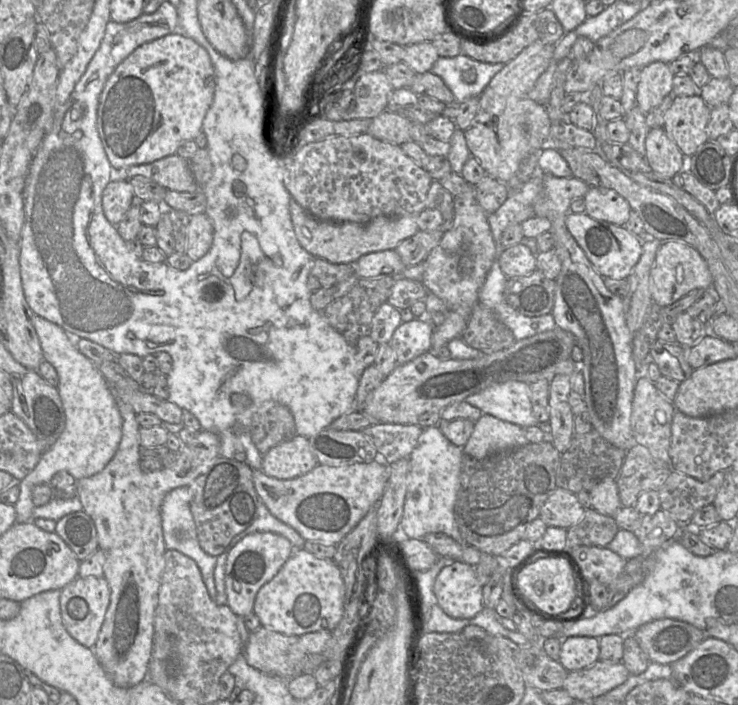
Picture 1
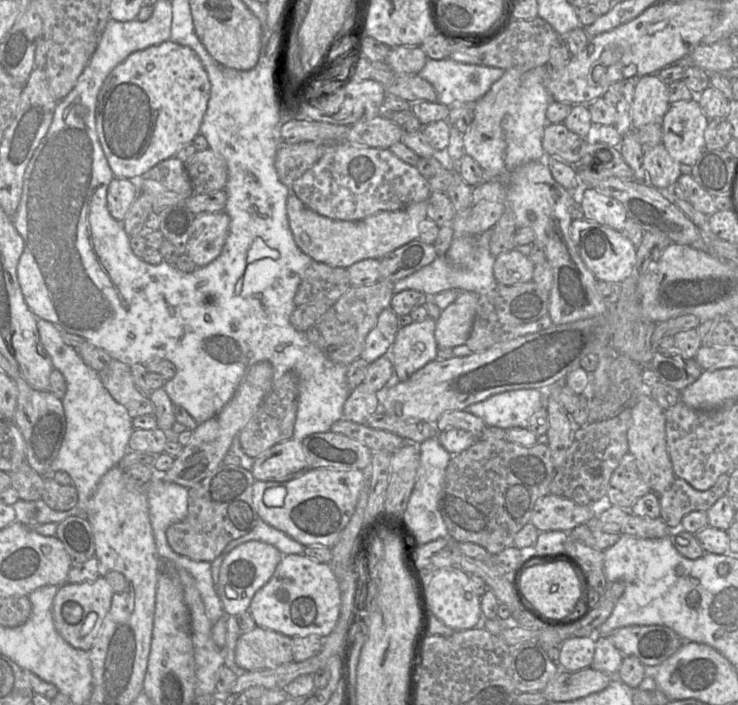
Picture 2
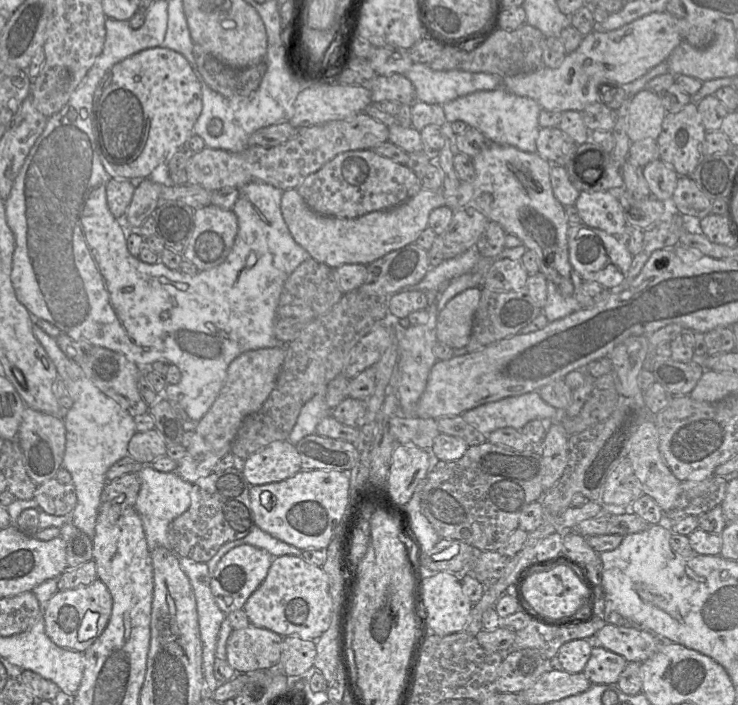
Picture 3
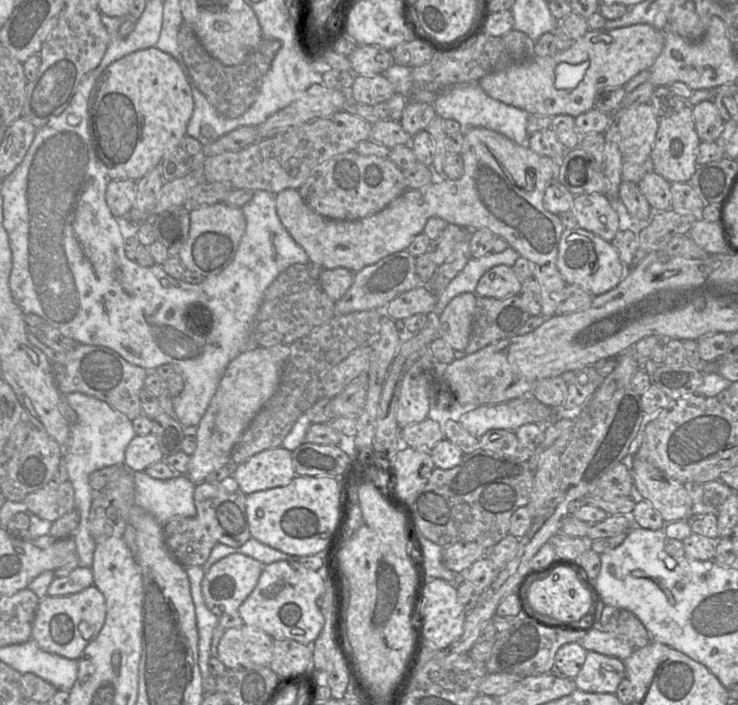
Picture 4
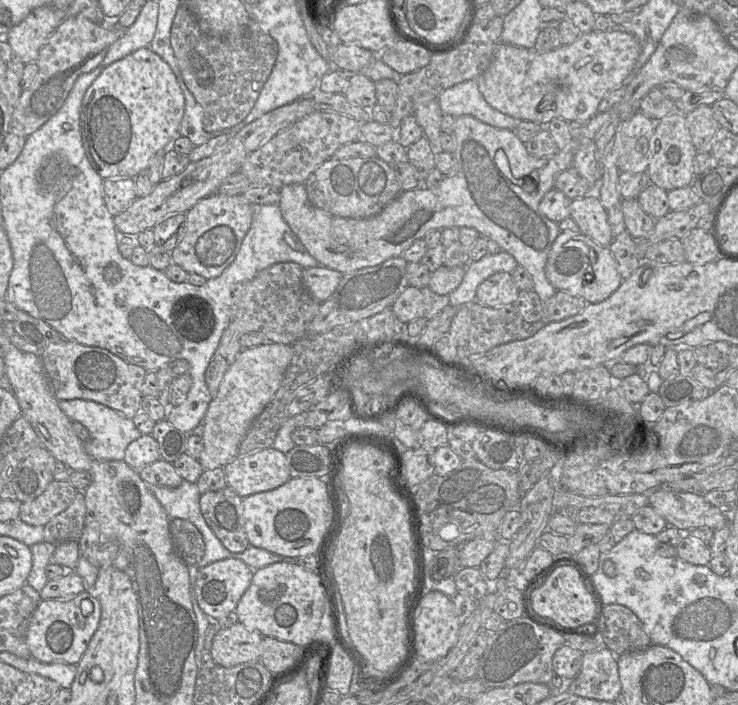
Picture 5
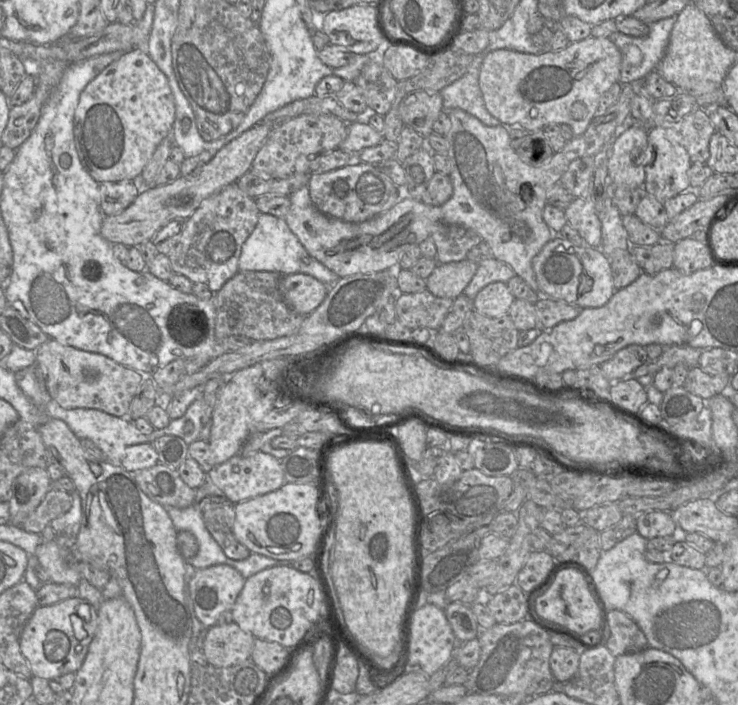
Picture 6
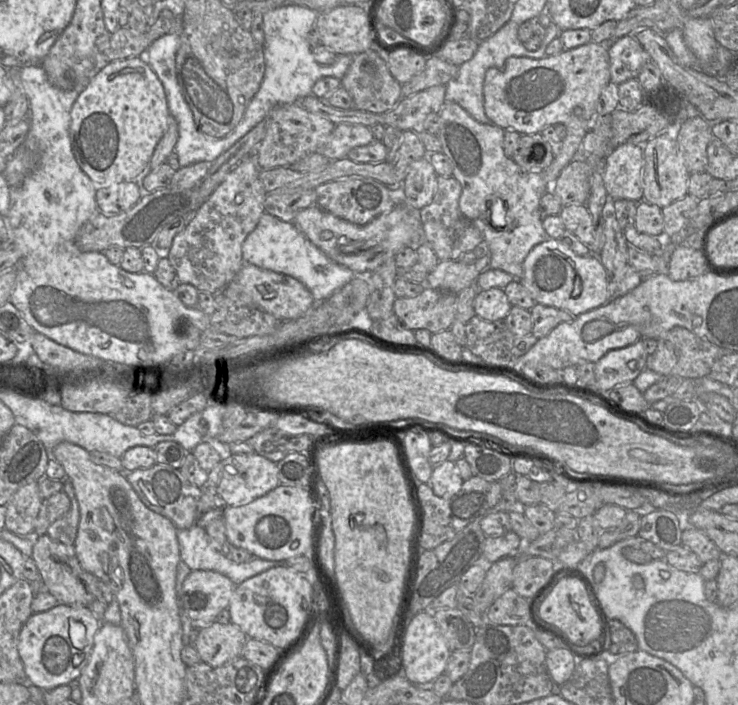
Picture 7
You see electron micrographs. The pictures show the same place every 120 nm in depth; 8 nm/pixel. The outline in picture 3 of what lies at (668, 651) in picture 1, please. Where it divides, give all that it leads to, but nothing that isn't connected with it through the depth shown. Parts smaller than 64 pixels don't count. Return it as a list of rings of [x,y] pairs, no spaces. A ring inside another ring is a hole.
[[[605,624],[593,637],[593,647],[601,646],[619,654],[628,663],[642,663],[651,658],[663,640],[640,627]]]

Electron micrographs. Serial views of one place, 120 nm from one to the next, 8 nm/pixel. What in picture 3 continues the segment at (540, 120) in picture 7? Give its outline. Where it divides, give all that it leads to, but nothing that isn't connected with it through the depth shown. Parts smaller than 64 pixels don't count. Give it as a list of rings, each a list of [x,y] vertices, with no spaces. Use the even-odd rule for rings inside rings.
[[[667,11],[653,12],[642,16],[622,27],[606,31],[592,31],[583,37],[578,48],[566,55],[558,68],[541,68],[514,76],[502,78],[502,87],[518,96],[535,100],[543,110],[565,112],[575,110],[582,112],[586,106],[600,101],[599,90],[627,85],[669,57],[670,53],[683,41],[679,29],[679,19]]]

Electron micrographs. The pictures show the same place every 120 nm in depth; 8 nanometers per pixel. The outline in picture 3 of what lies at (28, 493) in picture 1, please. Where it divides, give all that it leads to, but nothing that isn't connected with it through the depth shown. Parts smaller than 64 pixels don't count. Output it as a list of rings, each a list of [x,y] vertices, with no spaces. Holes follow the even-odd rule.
[[[35,323],[32,332],[53,361],[58,378],[63,380],[73,401],[72,407],[64,412],[66,443],[62,467],[70,473],[76,489],[77,500],[70,515],[71,522],[93,539],[101,494],[108,482],[106,473],[112,465],[128,455],[129,441],[137,432],[134,417],[103,394],[84,375],[79,364],[62,352],[56,338],[48,335]]]

